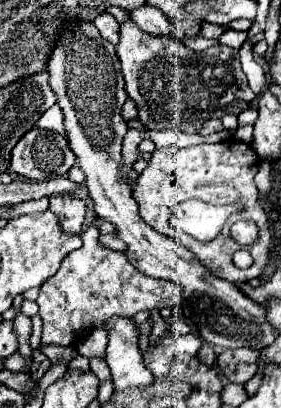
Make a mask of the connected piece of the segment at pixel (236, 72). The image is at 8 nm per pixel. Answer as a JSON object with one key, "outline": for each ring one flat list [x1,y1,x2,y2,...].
{"outline":[[128,20,126,24,120,26,120,44,116,46,116,54,122,64,126,94,132,102,136,102,138,120,148,128,162,126,162,130,180,130,184,134,198,134,200,124,204,124,204,120,210,120,216,110,228,106,234,100,244,100,244,102,254,100,254,92,250,90,246,74,240,68,238,50,234,48,214,46,204,52,194,52,182,44,180,34,168,38,154,38,138,30,136,24]]}

